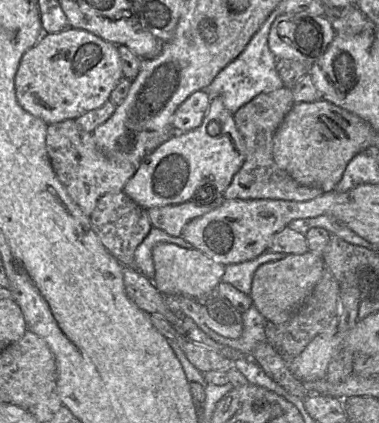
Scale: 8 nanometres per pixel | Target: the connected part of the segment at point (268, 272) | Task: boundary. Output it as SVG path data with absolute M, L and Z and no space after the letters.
M310 250L303 254L288 254L284 258L262 264L255 271L251 298L258 311L274 324L288 321L304 304L324 272L322 255Z

